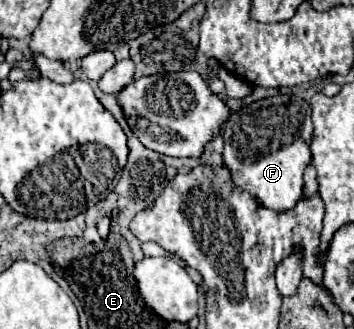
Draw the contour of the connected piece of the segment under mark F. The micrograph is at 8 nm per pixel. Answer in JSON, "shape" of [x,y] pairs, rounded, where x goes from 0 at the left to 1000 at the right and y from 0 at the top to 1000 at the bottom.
{"shape":[[[797,283],[718,307],[655,343],[633,380],[633,508],[650,520],[672,574],[723,599],[740,629],[768,641],[819,641],[853,593],[853,526],[881,489],[881,368],[876,319],[831,289]]]}

